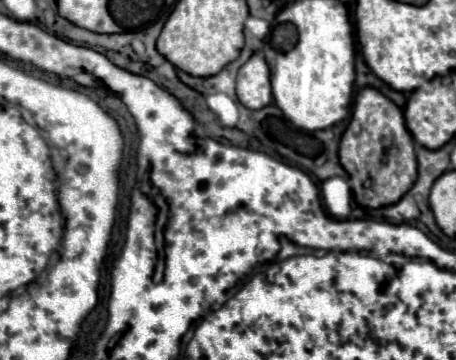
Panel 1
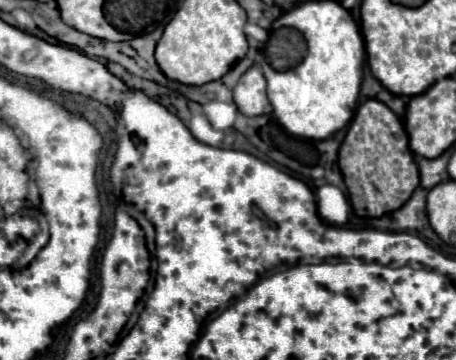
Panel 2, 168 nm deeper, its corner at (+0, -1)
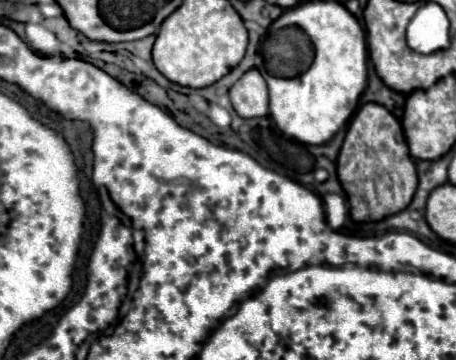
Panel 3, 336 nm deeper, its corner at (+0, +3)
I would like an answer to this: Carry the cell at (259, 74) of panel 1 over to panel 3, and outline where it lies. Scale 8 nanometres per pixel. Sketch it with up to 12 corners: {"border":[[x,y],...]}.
{"border":[[252,68],[232,88],[238,116],[268,114],[268,88]]}

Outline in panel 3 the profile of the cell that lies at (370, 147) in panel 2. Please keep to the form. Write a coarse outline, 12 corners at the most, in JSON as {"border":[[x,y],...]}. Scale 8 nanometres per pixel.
{"border":[[352,118],[338,180],[354,222],[402,212],[418,186],[400,122]]}

